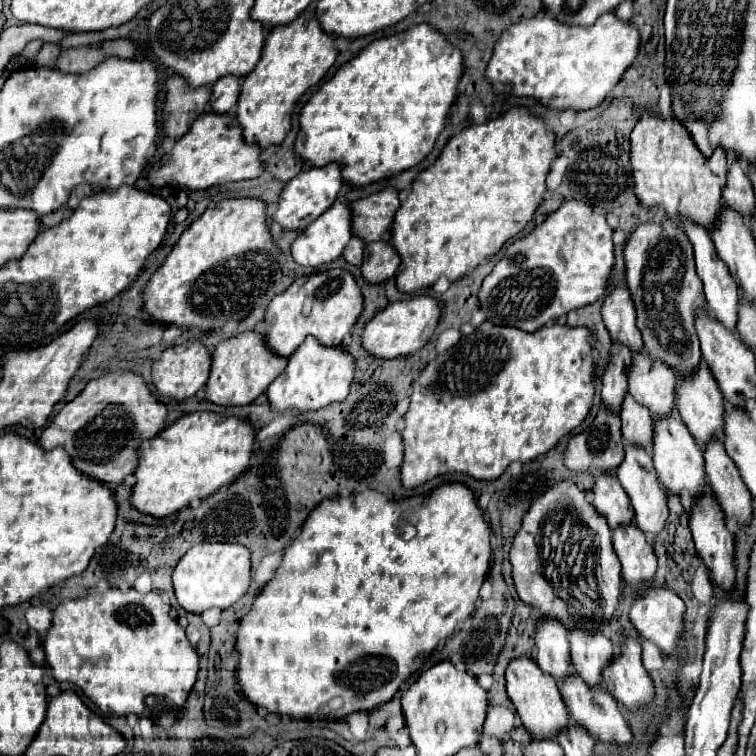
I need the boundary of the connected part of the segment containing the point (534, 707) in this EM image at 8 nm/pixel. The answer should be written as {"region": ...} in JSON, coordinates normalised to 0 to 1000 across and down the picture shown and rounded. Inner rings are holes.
{"region":[[[702,870],[676,873],[668,889],[668,899],[671,899],[671,918],[681,931],[681,939],[694,966],[702,971],[705,979],[734,979],[750,963],[753,944],[745,931],[737,902],[731,902],[731,897],[724,897],[724,892],[716,892],[716,884]]]}

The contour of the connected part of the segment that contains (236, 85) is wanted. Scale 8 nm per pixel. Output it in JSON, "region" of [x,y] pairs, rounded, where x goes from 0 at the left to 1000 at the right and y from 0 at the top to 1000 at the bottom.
{"region":[[[298,101],[298,103],[292,103],[292,108],[284,108],[276,146],[292,148],[292,151],[311,148],[313,130],[319,124],[319,108],[321,108],[321,103],[313,103],[313,101]]]}

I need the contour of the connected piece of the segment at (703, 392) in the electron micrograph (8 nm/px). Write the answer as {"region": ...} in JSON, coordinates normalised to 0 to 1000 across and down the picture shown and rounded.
{"region":[[[927,479],[927,489],[922,492],[922,500],[917,505],[901,505],[896,513],[896,542],[906,563],[911,566],[919,585],[933,593],[943,582],[956,579],[956,563],[959,563],[959,529],[954,526],[954,519],[948,516],[948,505],[938,500],[938,489],[933,489],[933,479]]]}

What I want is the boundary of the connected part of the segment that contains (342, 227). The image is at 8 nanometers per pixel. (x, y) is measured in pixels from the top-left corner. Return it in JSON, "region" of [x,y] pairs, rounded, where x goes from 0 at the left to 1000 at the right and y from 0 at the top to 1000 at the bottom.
{"region":[[[446,265],[425,288],[396,307],[385,325],[385,336],[398,352],[425,352],[448,341],[464,315],[462,270]]]}

